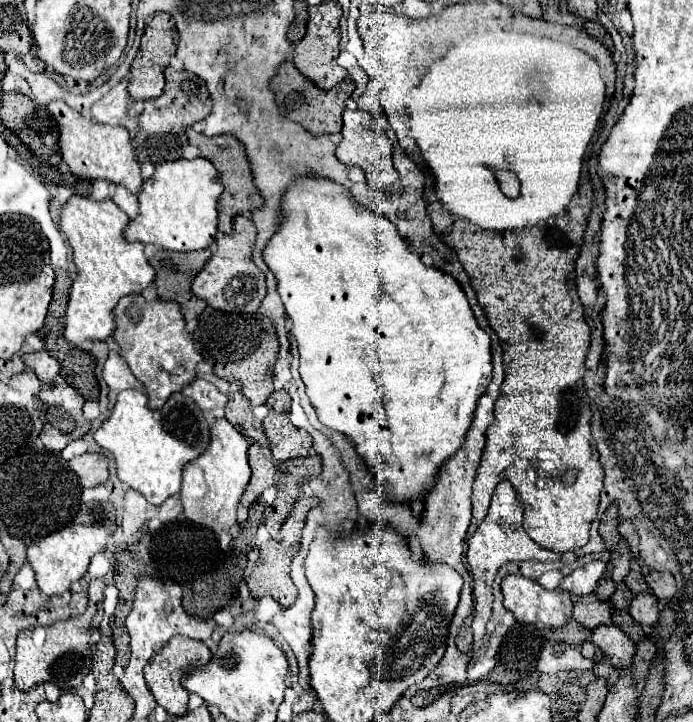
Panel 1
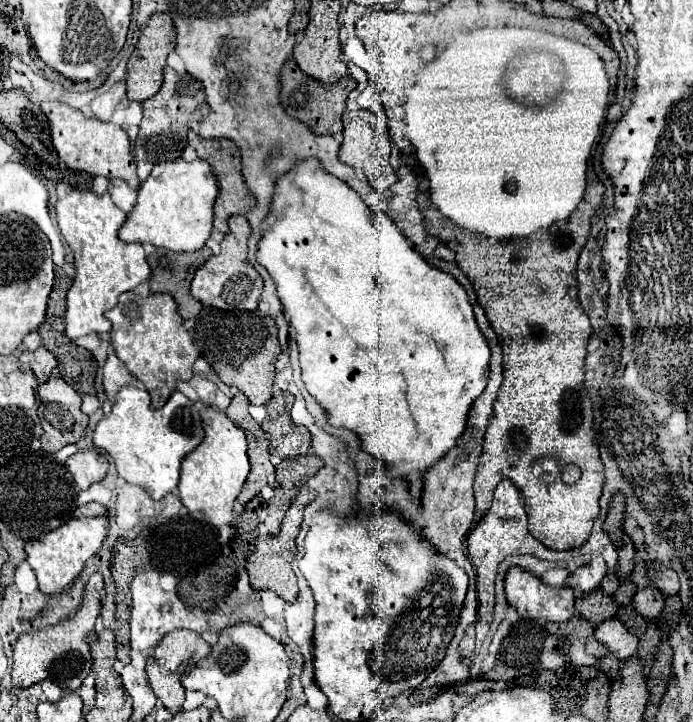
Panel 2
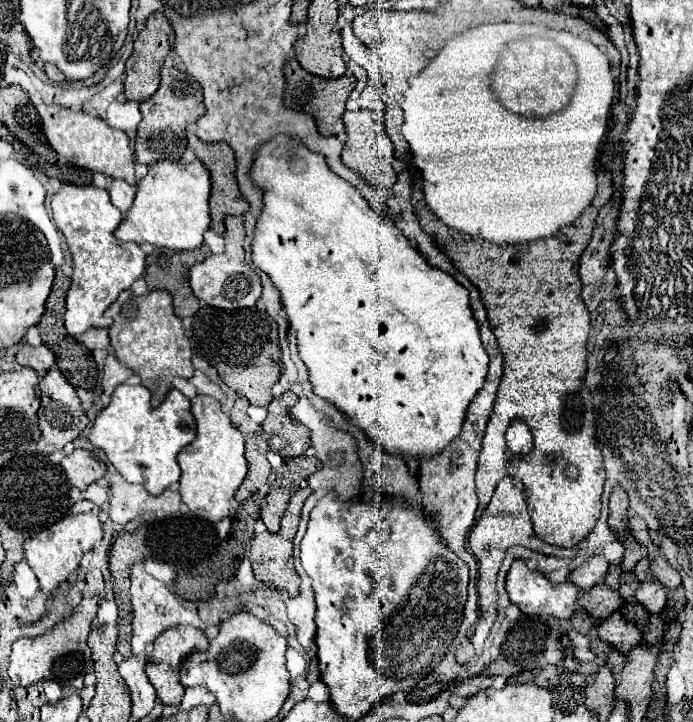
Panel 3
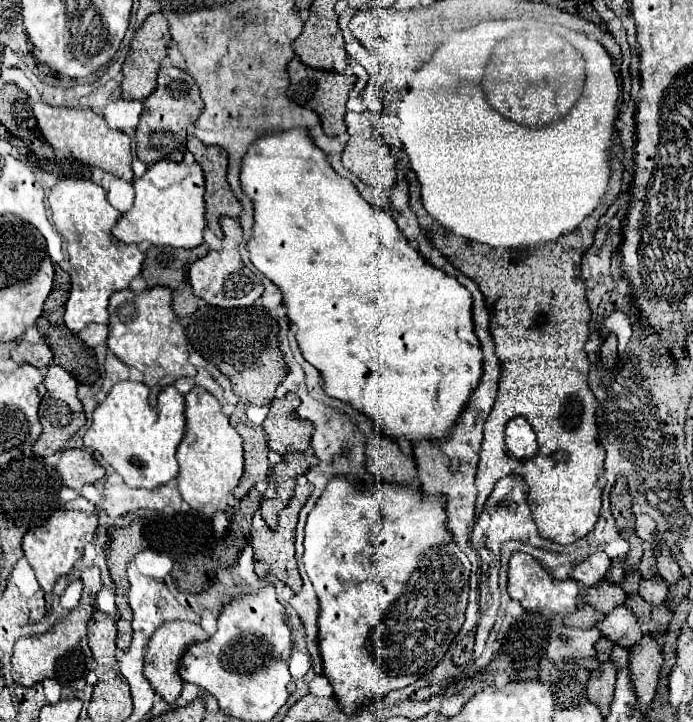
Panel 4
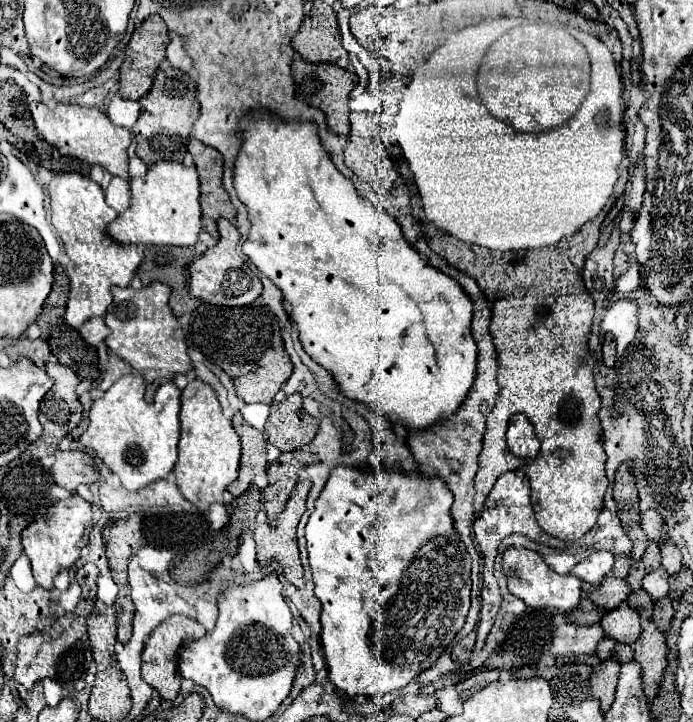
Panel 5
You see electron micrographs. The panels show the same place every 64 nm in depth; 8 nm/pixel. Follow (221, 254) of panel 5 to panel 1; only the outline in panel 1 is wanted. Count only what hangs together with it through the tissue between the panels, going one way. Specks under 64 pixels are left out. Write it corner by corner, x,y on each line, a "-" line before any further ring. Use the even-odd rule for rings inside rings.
246,216
234,218
234,232
230,236
220,236
216,240
220,252
212,256
202,272
192,282
192,292
206,300
212,308
236,314
254,314
266,294
266,278
262,270
252,262
252,246
256,240
256,226

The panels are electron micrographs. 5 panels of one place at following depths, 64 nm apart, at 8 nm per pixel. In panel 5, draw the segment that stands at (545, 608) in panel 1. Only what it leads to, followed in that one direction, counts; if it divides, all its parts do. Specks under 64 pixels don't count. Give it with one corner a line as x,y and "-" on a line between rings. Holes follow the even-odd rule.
508,548
504,552
504,558
502,558
502,568
504,568
504,574
508,578
510,594
524,600
524,604
534,608
534,610
556,608
562,612
572,612
580,604
580,594
582,594
580,584
582,582
578,578
574,578
572,574
560,576
554,570
550,570
538,552
524,550
524,548

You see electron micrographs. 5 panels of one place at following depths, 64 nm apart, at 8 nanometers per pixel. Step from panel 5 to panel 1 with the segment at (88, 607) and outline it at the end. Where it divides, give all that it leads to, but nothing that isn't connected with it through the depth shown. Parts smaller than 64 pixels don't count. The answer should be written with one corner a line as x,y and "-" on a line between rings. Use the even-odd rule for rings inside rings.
90,580
90,600
88,608
80,618
58,620
50,626
36,626
30,630
22,630
16,640
16,666
14,666
14,682
20,690
30,690
34,684
48,682
56,684
62,692
76,690
84,676
90,672
90,634
98,626
98,616
102,616
102,600
104,600
104,580

